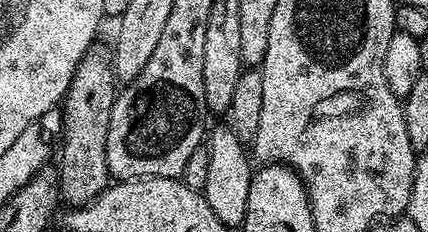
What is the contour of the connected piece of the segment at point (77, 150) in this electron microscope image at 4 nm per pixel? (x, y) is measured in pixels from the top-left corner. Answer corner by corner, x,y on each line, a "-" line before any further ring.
95,41
79,61
71,85
61,103
63,109
63,139
59,151
58,194
70,208
83,207
97,198
109,185
106,163
107,132
111,109
117,92
110,48

